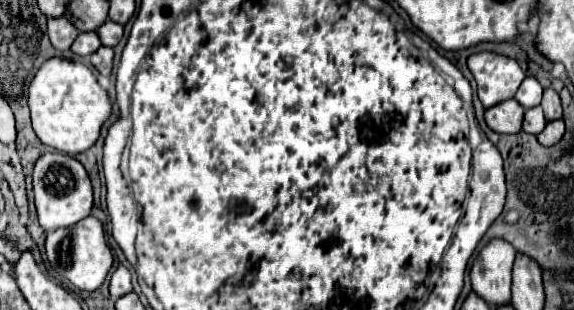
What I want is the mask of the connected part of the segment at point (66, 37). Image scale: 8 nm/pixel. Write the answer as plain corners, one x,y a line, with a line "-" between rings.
62,17
62,19
48,19
48,35
56,49
68,51
80,33
74,31
74,25
66,17

